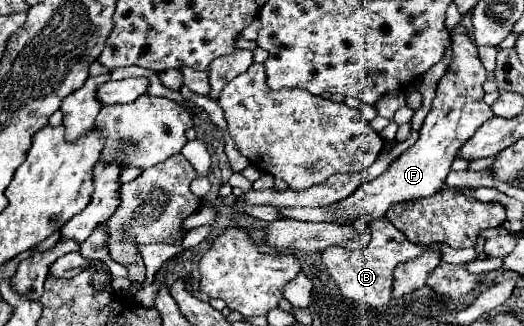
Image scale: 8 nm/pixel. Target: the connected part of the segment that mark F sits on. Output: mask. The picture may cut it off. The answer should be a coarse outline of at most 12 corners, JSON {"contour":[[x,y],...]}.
{"contour":[[461,25],[417,143],[333,205],[337,223],[431,197],[495,117]]}

